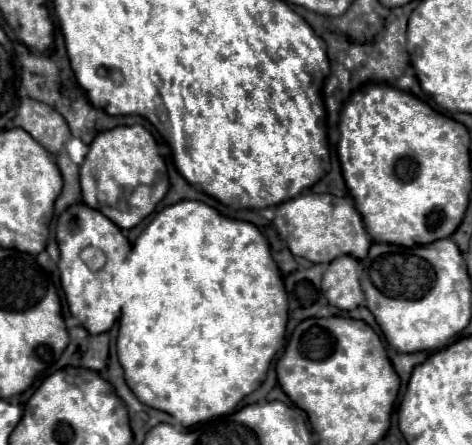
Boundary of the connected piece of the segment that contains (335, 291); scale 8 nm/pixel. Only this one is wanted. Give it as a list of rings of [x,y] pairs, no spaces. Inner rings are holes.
[[[342,255],[328,265],[322,277],[322,291],[330,305],[342,311],[352,311],[364,303],[358,269],[360,269],[358,259],[350,255]]]

